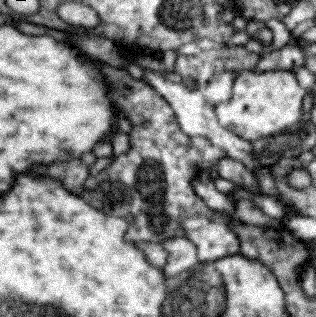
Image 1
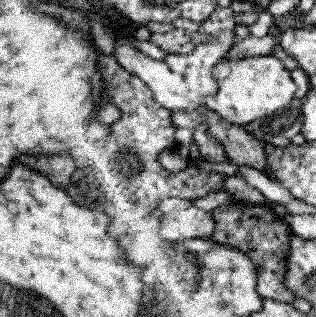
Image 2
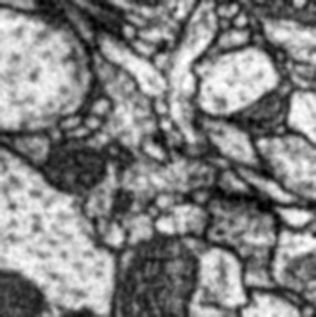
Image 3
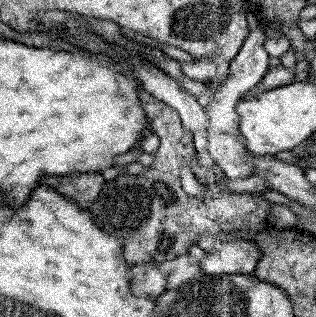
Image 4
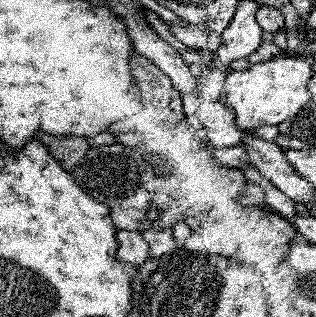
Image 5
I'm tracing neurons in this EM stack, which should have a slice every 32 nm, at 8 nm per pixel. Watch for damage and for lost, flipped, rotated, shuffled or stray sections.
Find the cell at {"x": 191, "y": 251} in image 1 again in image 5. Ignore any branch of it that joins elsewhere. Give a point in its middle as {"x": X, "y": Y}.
{"x": 162, "y": 243}

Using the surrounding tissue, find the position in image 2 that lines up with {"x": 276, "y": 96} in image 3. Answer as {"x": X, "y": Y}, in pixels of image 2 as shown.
{"x": 293, "y": 107}

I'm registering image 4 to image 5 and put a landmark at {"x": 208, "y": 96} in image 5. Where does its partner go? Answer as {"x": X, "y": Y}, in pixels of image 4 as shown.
{"x": 217, "y": 128}

